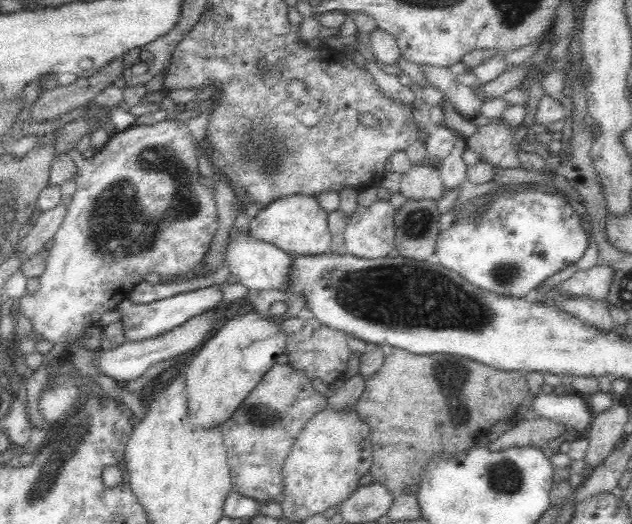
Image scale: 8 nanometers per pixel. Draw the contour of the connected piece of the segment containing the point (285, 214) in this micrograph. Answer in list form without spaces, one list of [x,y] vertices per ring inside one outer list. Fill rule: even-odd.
[[[301,194],[283,197],[267,204],[250,222],[251,235],[257,240],[295,255],[319,255],[330,252],[331,234],[328,214],[320,208],[316,196]]]

